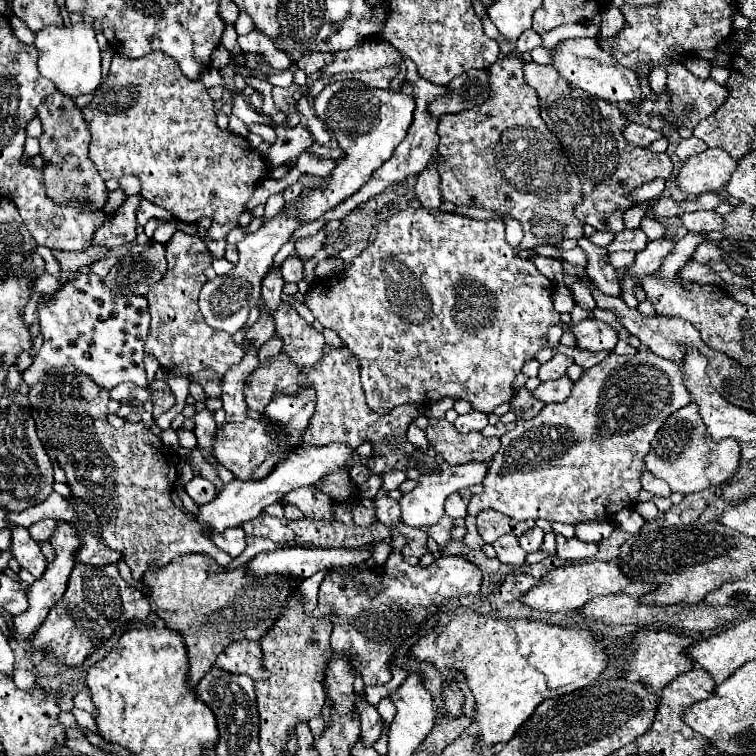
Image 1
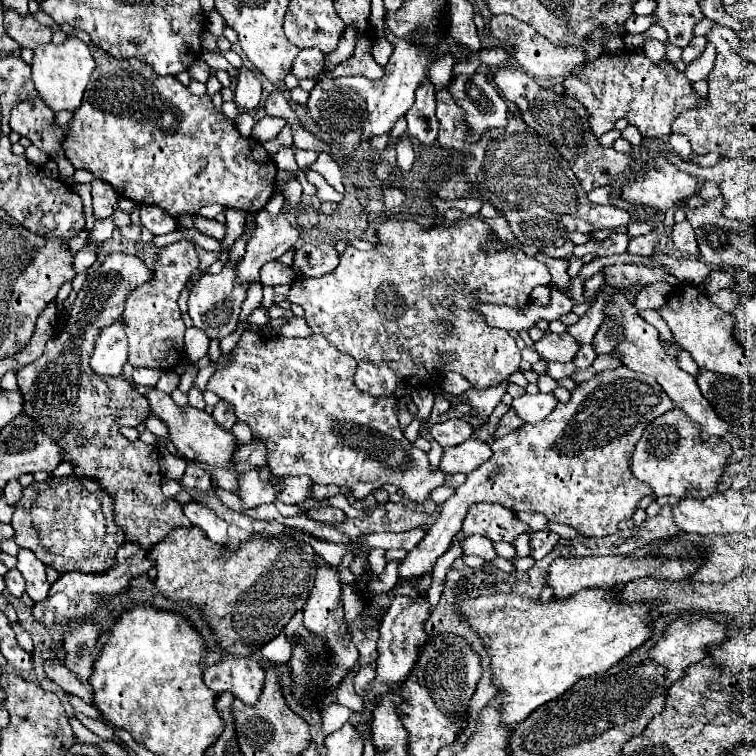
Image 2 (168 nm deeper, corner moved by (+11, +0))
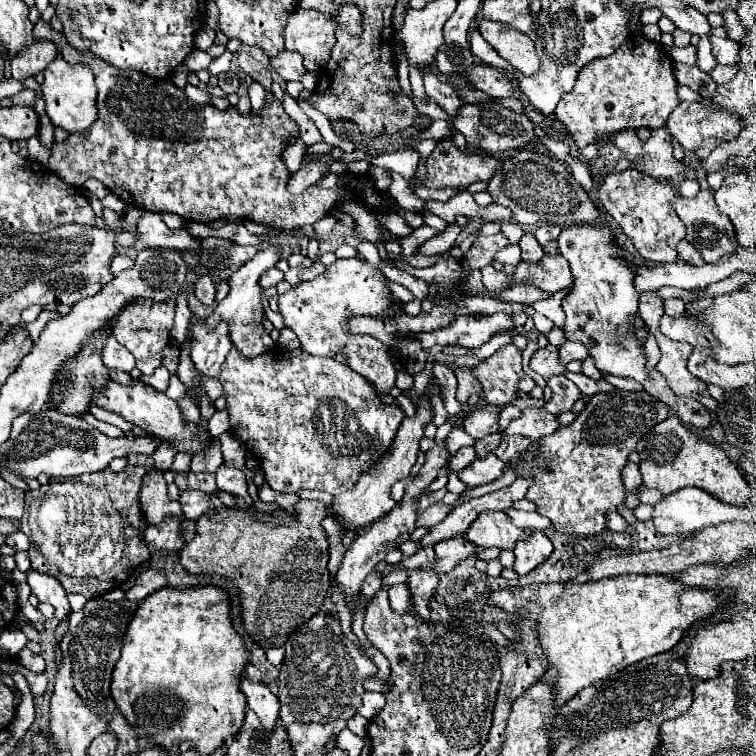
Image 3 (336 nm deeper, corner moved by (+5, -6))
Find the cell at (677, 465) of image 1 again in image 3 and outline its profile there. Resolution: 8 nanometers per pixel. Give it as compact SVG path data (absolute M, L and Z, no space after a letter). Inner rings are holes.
M676 415L666 417L666 421L654 425L636 445L636 453L640 455L640 473L642 483L646 487L658 489L662 495L670 495L682 487L698 487L720 501L730 505L746 505L752 497L752 491L746 479L740 475L736 465L726 457L726 453L706 439L694 435Z

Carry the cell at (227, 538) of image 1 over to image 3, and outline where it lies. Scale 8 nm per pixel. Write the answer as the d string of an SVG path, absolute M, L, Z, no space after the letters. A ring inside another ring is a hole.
M182 491L178 503L182 505L182 513L186 519L198 519L202 513L214 513L210 495L202 491Z

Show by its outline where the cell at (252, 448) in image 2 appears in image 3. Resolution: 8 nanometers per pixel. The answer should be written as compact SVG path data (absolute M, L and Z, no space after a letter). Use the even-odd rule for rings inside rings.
M220 465L218 473L216 473L216 483L220 491L232 493L242 497L248 505L252 505L252 499L248 495L248 483L246 483L246 475L240 469L232 469L226 465Z

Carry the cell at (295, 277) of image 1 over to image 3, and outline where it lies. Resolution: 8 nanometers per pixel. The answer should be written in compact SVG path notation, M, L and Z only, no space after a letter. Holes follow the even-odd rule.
M276 267L274 269L268 269L262 277L260 277L260 285L262 285L262 289L268 289L268 287L274 287L278 281L282 281L284 279L284 273L282 271L278 271Z

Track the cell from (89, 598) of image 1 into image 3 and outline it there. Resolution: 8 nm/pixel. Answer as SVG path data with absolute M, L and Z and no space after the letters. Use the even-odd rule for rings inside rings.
M170 515L160 525L148 525L142 533L146 543L154 543L154 547L158 547L158 549L172 549L172 551L182 549L184 541L182 541L180 519L182 517Z

